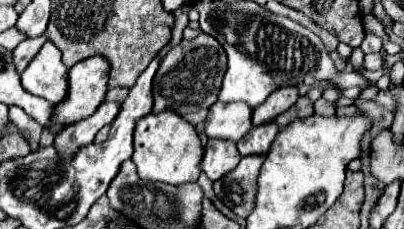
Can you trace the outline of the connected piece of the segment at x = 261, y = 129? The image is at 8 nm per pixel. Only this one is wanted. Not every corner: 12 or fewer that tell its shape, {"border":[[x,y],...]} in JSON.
{"border":[[276,122],[252,128],[236,146],[242,156],[268,154]]}

